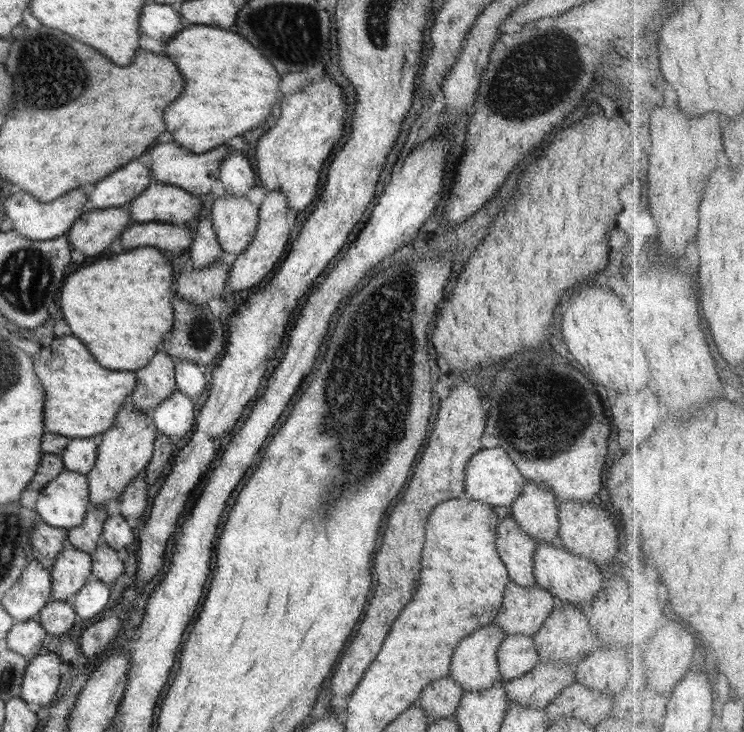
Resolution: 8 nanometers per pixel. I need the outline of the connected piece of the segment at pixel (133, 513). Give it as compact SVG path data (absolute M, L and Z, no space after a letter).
M144 474L138 475L126 486L122 495L116 502L113 511L124 516L124 518L142 516L148 506L148 483Z

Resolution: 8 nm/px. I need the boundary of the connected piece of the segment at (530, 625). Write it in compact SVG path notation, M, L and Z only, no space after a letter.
M509 581L503 596L501 610L493 622L505 632L505 637L537 634L554 611L556 602L552 593L537 584L533 588L523 588Z

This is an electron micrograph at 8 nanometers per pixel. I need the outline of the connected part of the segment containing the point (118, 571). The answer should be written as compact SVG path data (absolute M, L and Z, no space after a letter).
M104 540L98 541L94 552L90 553L91 573L94 578L111 586L125 572L124 562L118 557L118 551Z

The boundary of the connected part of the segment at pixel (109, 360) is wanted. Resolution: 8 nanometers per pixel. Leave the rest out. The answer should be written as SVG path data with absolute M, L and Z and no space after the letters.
M150 246L128 251L118 250L114 255L114 260L112 260L112 258L98 260L96 264L84 266L84 268L76 270L72 276L66 278L66 282L64 282L62 290L60 290L60 310L62 310L62 316L64 316L64 320L68 322L68 326L72 328L72 334L74 334L76 338L80 338L84 346L88 346L88 350L94 354L94 358L96 358L96 362L98 362L100 366L106 366L107 370L136 372L146 367L150 359L158 352L158 348L162 347L160 342L166 337L164 334L172 330L172 322L174 322L174 318L172 318L172 297L174 296L172 296L172 288L170 288L170 284L174 282L174 274L172 274L170 262L172 262L171 257L168 256L168 258L166 258L164 253L160 252L158 248Z

